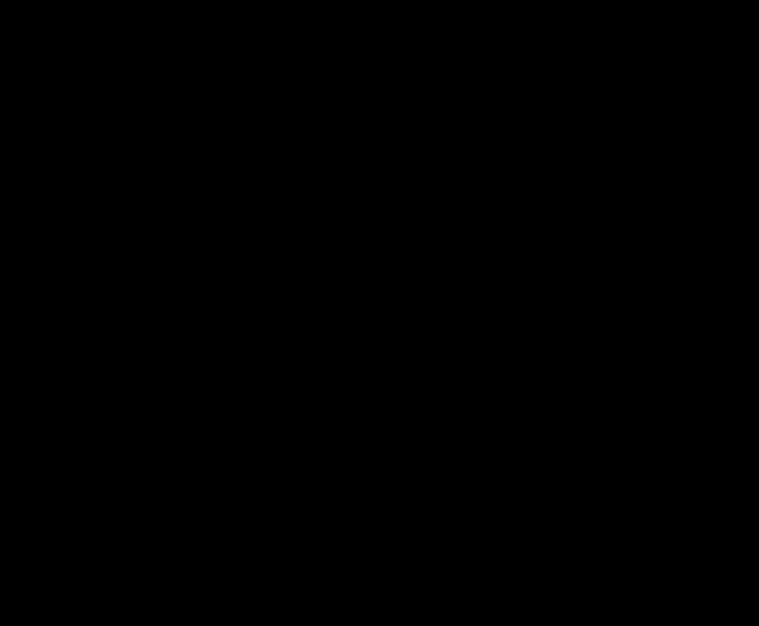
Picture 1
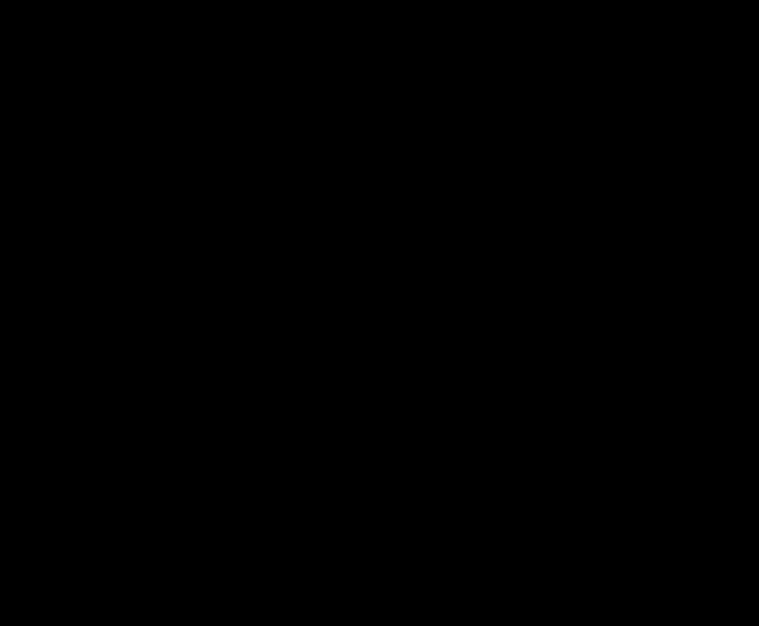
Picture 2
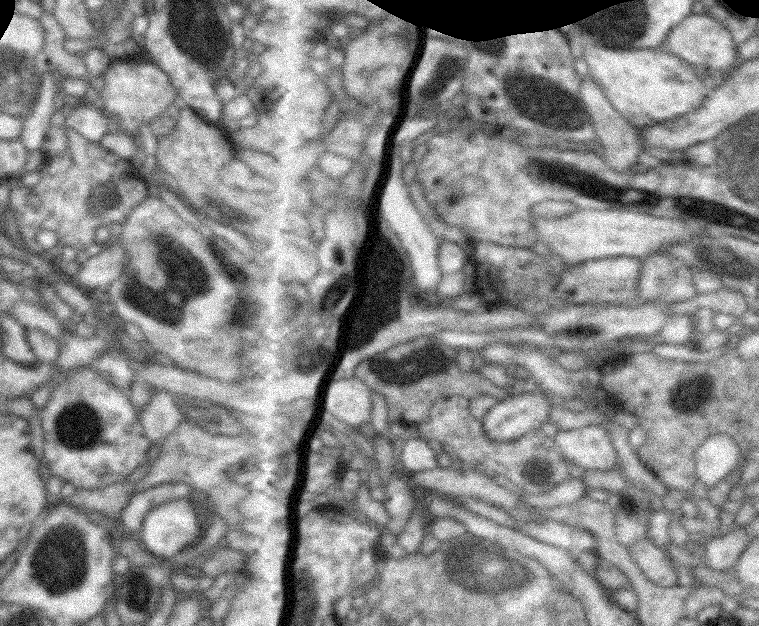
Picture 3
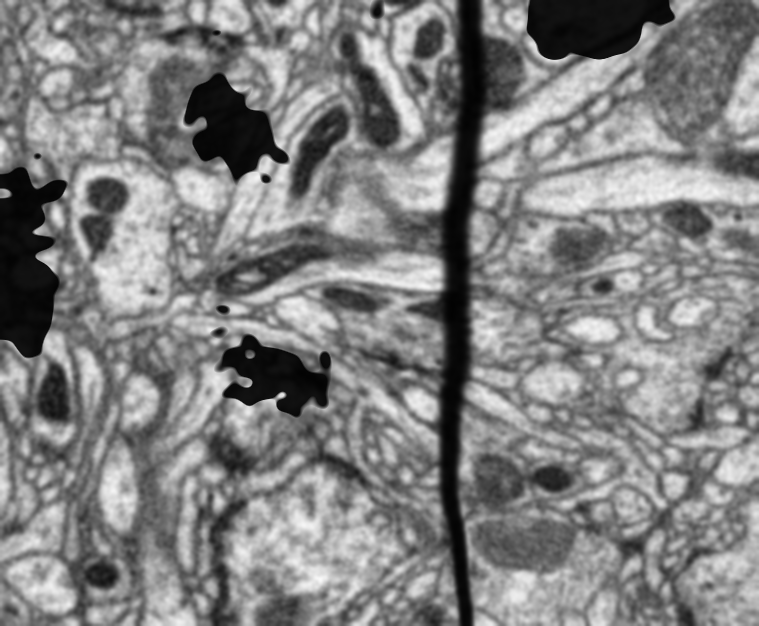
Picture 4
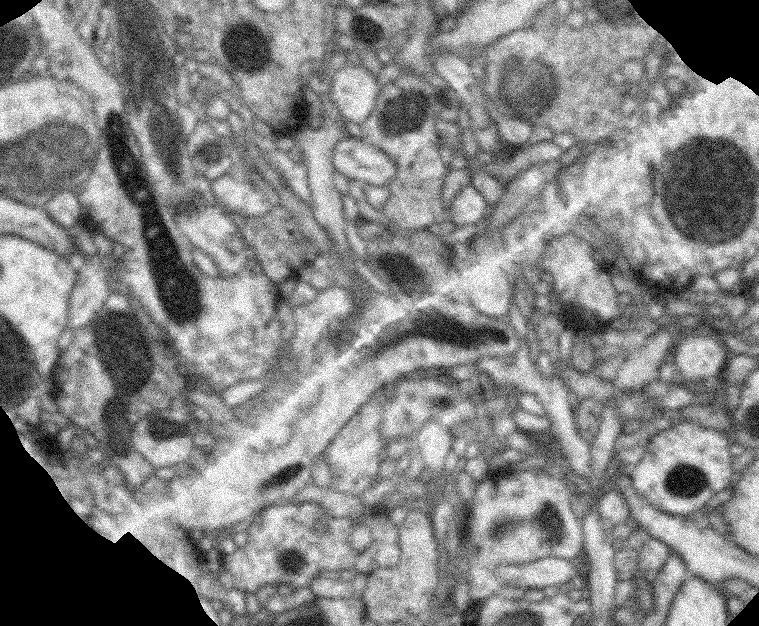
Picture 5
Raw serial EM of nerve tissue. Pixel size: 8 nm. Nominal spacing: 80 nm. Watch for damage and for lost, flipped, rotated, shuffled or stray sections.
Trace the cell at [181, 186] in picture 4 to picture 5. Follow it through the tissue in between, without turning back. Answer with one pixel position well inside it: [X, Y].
[435, 443]

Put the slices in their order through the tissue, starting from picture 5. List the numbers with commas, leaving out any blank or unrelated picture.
5, 3, 4

